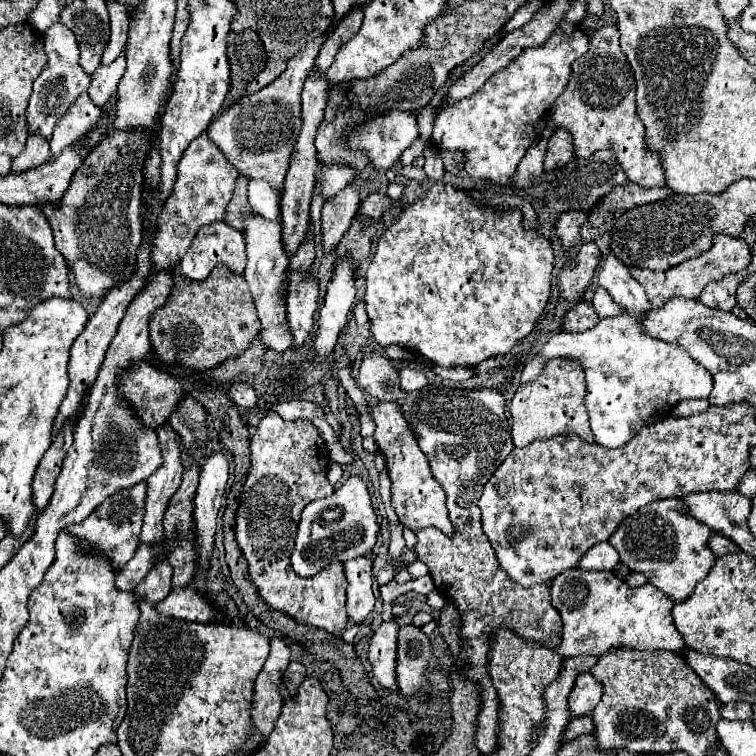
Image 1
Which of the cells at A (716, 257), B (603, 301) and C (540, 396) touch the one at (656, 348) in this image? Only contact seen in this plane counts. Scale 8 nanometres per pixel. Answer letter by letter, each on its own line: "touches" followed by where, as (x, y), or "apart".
A: touches (643, 287)
B: touches (613, 301)
C: touches (584, 391)

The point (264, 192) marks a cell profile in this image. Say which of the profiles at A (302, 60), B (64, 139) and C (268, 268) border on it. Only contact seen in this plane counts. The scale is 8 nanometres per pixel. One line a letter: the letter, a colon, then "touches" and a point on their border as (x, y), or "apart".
A: touches (268, 182)
B: apart
C: touches (265, 218)

